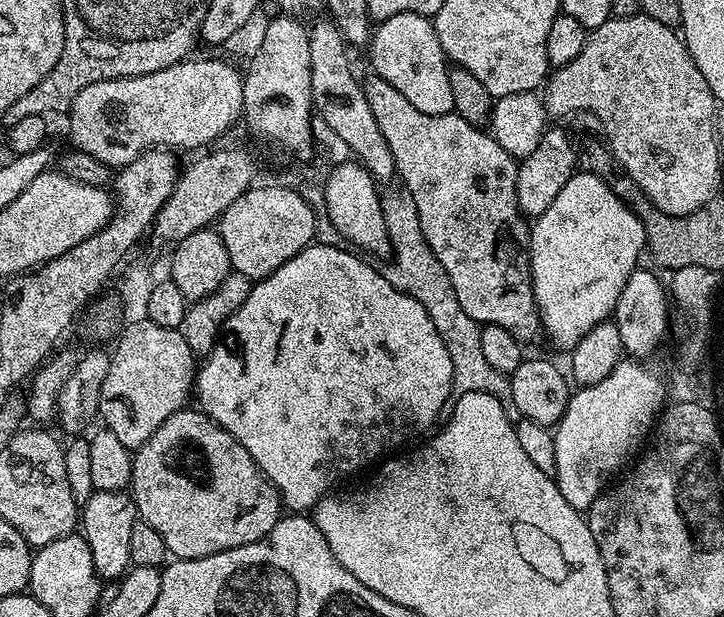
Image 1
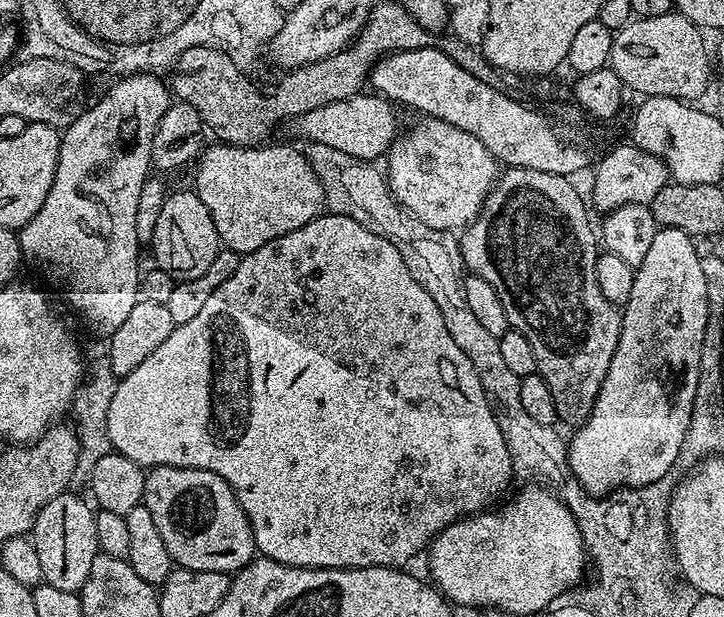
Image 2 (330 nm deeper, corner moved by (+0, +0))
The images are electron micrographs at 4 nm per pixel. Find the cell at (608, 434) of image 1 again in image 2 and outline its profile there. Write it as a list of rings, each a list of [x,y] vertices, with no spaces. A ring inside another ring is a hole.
[[[661,227],[654,234],[654,243],[650,245],[650,251],[646,254],[646,258],[642,258],[640,265],[635,268],[634,287],[630,290],[630,298],[622,305],[618,350],[614,350],[614,358],[610,360],[610,370],[606,370],[602,390],[598,390],[594,410],[590,410],[584,423],[573,431],[576,433],[573,434],[572,440],[570,436],[567,441],[570,470],[576,481],[592,496],[609,496],[612,492],[620,491],[621,488],[641,488],[650,486],[650,482],[658,482],[658,478],[662,478],[662,474],[666,474],[666,470],[670,470],[670,466],[674,465],[678,450],[682,447],[682,440],[686,438],[694,406],[695,391],[698,387],[699,360],[702,358],[703,334],[706,332],[708,318],[706,281],[705,275],[702,274],[702,262],[697,247],[697,241],[693,237],[687,236],[682,230]]]

